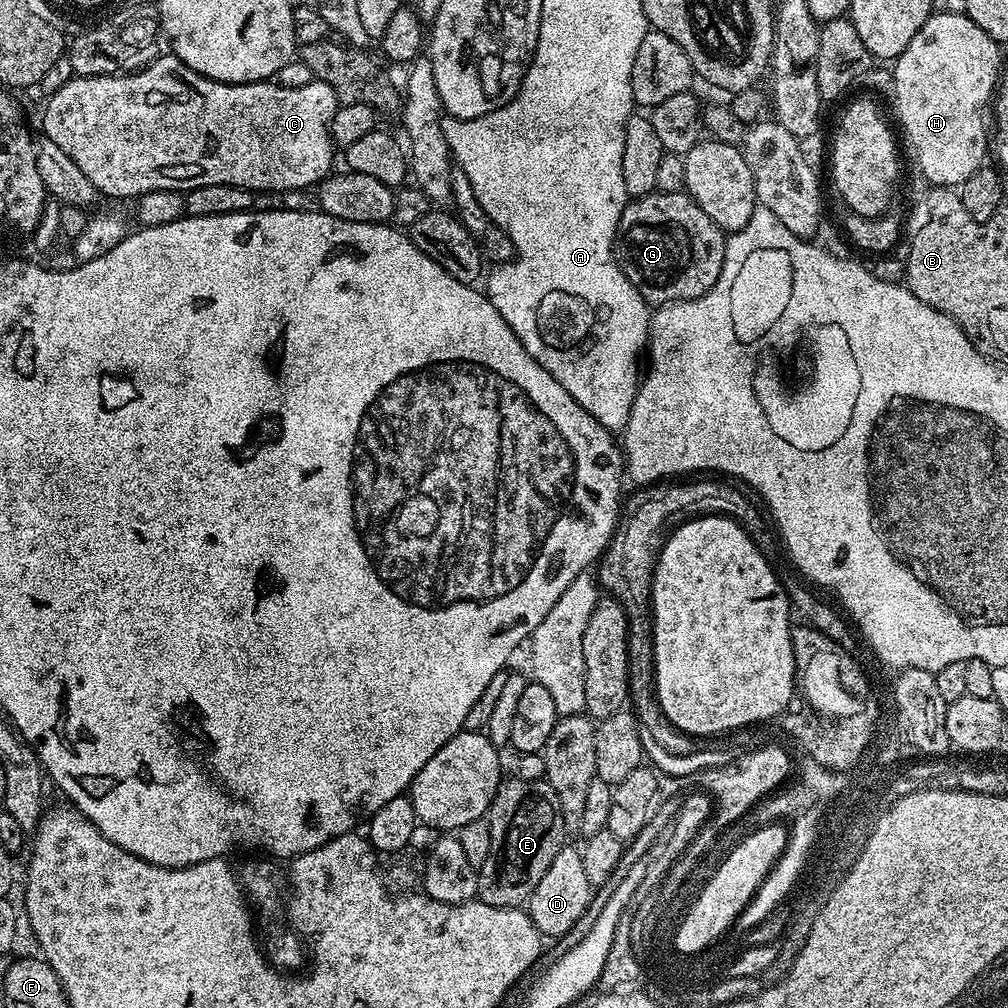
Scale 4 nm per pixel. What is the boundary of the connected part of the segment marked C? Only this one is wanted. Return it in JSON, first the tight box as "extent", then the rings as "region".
{"extent":[43,54,338,198],"region":[[[171,54],[157,55],[151,64],[127,74],[117,74],[115,76],[78,76],[73,75],[62,90],[58,90],[53,96],[47,97],[48,105],[44,108],[44,129],[43,135],[50,138],[98,186],[98,190],[105,197],[108,196],[132,196],[139,198],[147,192],[157,192],[158,190],[174,190],[185,194],[193,188],[202,186],[214,186],[215,184],[229,184],[239,188],[247,188],[253,193],[264,191],[292,191],[295,188],[311,189],[319,185],[333,171],[332,152],[334,145],[332,142],[332,119],[338,107],[338,101],[334,90],[326,86],[322,81],[313,79],[312,83],[297,88],[283,88],[279,82],[257,82],[254,84],[223,84],[217,80],[206,78],[190,66],[183,64],[177,56]]]}

